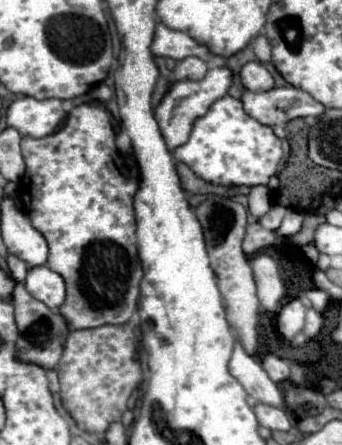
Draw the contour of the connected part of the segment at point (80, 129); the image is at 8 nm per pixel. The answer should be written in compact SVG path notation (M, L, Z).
M91 104L75 106L69 112L69 120L63 130L39 140L23 138L21 150L27 170L19 182L17 198L31 224L45 236L49 244L47 266L67 266L67 300L59 308L59 314L65 318L71 330L129 322L137 308L139 282L143 278L137 256L133 210L137 182L127 182L125 178L127 168L115 148L115 130L109 114Z

